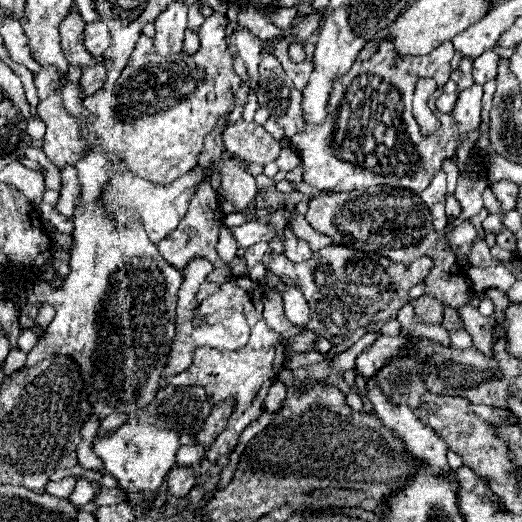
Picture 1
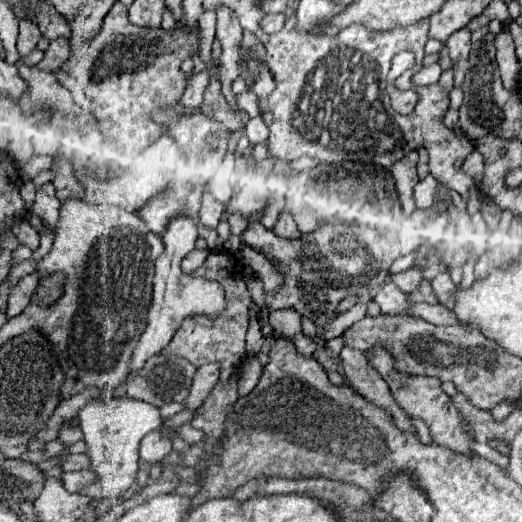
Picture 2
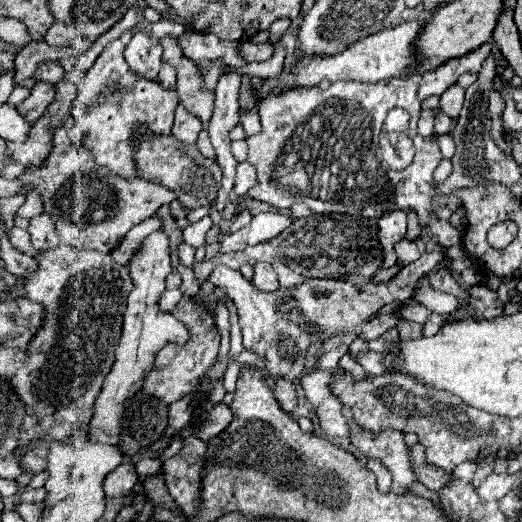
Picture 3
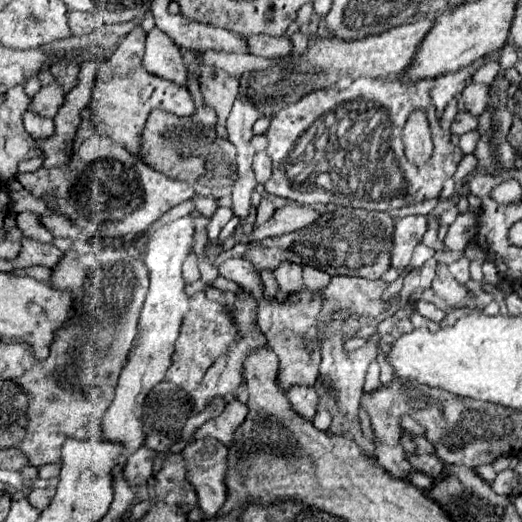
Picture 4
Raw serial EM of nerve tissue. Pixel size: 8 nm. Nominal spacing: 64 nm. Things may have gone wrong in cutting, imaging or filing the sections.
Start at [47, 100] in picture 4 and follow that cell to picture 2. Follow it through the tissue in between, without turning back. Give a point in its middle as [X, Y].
[58, 53]

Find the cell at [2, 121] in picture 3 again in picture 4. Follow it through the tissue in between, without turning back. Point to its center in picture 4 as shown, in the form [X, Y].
[39, 127]

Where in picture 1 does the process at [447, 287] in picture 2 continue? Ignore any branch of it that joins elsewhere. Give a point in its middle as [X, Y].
[483, 329]

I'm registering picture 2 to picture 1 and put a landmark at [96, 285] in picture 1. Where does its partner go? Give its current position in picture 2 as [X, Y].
[77, 251]

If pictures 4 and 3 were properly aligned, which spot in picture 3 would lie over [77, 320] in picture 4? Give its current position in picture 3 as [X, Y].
[60, 330]

